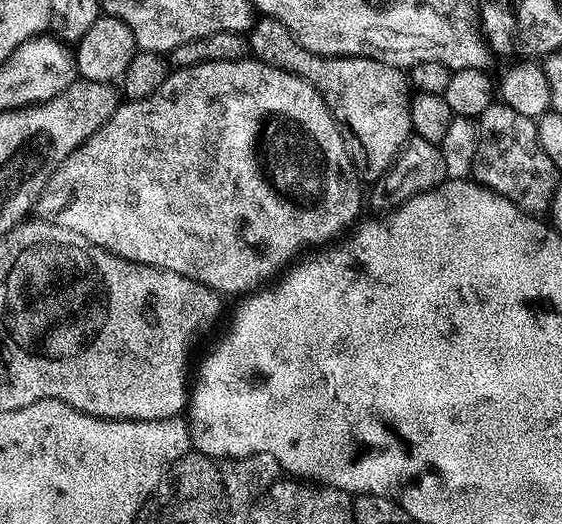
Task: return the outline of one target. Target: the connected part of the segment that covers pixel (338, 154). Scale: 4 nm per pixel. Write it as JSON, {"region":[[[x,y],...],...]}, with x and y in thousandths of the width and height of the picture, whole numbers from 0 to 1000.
{"region":[[[441,109],[438,113],[423,113],[422,116],[352,120],[342,128],[320,128],[306,134],[299,141],[297,153],[286,162],[286,170],[279,170],[265,185],[214,195],[212,206],[198,218],[194,231],[171,246],[142,281],[130,284],[130,292],[123,292],[123,300],[116,300],[116,307],[109,307],[109,315],[101,315],[94,338],[87,338],[80,361],[69,370],[69,382],[62,385],[59,410],[64,420],[75,426],[109,429],[109,437],[130,437],[130,445],[144,445],[144,452],[151,452],[151,460],[158,460],[174,471],[183,471],[196,487],[210,487],[214,494],[222,494],[228,502],[256,502],[267,510],[306,517],[317,525],[327,525],[333,532],[363,540],[375,555],[391,557],[399,565],[418,563],[416,567],[422,567],[463,542],[457,538],[482,523],[500,502],[505,500],[504,504],[509,504],[514,498],[511,494],[518,492],[536,471],[550,464],[568,464],[560,468],[577,466],[580,460],[591,458],[585,454],[600,447],[601,441],[610,439],[617,431],[617,435],[623,435],[633,424],[633,418],[639,414],[635,412],[639,401],[646,395],[646,365],[639,355],[642,355],[642,344],[628,309],[626,290],[621,286],[619,267],[614,263],[603,237],[589,221],[589,210],[578,200],[571,177],[564,177],[564,170],[557,170],[557,162],[550,162],[550,155],[543,155],[521,139],[502,135],[486,124],[472,124],[452,109]]]}

